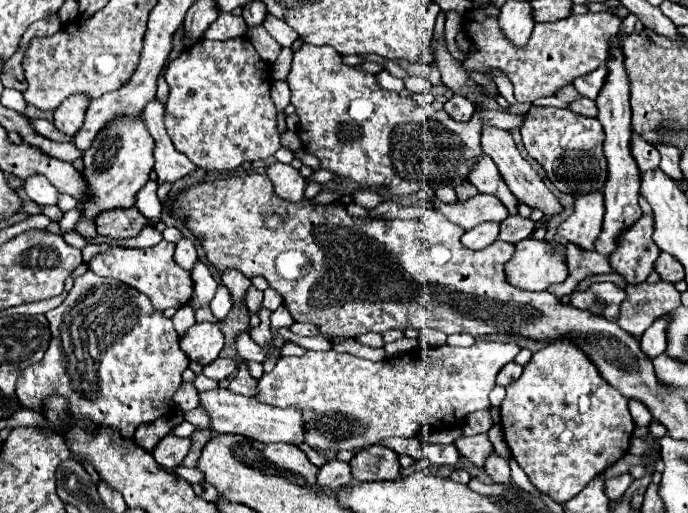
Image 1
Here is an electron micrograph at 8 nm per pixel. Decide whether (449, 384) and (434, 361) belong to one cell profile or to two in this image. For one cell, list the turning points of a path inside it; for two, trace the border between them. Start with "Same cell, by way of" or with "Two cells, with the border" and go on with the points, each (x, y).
Same cell, by way of (443, 374)

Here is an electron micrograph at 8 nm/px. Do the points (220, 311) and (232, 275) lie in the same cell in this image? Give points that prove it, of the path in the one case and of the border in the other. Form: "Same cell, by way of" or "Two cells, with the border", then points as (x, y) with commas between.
Two cells, with the border (222, 283), (223, 286), (225, 286), (225, 288), (227, 288), (227, 290), (229, 290), (229, 292), (231, 293), (231, 302), (233, 308)

